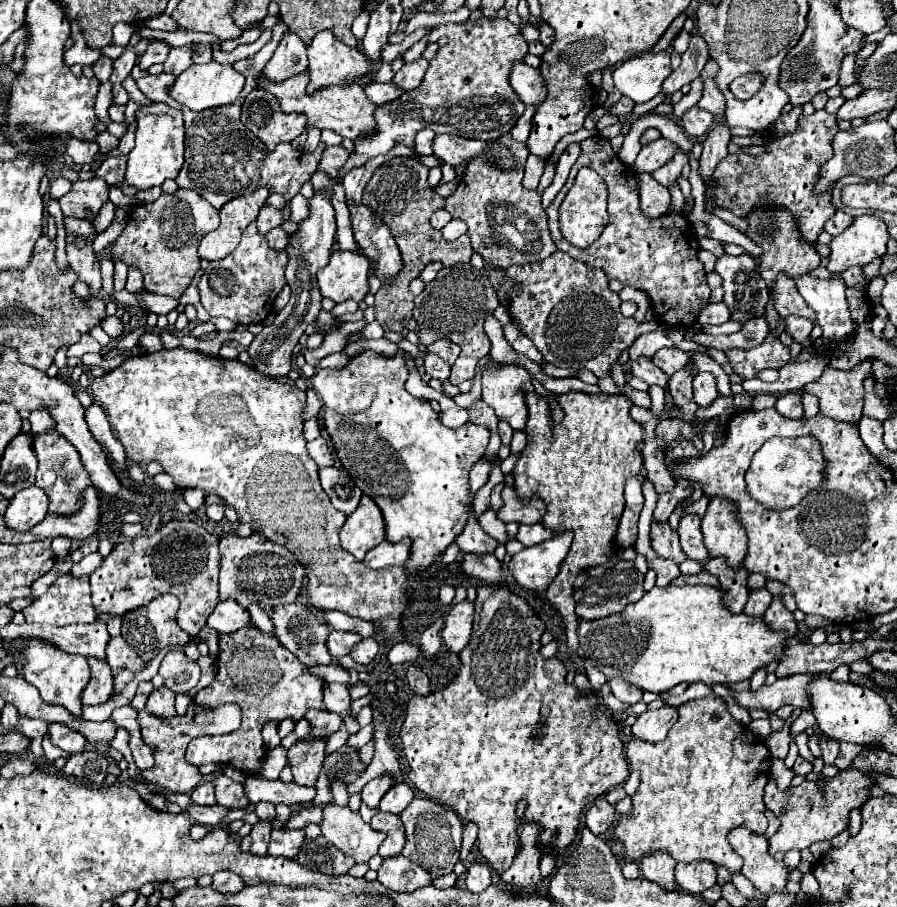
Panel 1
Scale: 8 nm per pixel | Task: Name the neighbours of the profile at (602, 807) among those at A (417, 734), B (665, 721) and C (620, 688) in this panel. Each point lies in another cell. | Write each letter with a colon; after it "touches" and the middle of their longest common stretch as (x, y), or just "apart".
A: touches (592, 802)
B: apart
C: apart

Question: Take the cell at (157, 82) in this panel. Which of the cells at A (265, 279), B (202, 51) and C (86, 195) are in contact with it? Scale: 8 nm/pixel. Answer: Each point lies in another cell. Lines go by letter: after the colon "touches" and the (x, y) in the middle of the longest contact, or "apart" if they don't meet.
A: apart
B: apart
C: apart

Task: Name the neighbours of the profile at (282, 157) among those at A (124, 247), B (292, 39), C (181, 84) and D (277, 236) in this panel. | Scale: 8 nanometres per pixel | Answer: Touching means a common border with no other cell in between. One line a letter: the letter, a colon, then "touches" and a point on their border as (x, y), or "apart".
A: touches (201, 196)
B: touches (272, 54)
C: touches (230, 102)
D: apart

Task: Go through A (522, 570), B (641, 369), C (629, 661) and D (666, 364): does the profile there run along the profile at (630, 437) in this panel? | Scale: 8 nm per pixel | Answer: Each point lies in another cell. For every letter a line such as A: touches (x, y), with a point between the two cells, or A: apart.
A: touches (563, 559)
B: apart
C: touches (577, 633)
D: apart

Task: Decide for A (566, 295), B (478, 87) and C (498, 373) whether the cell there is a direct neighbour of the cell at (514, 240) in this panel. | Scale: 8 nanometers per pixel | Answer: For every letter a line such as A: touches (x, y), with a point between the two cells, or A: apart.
A: touches (530, 262)
B: touches (497, 137)
C: apart

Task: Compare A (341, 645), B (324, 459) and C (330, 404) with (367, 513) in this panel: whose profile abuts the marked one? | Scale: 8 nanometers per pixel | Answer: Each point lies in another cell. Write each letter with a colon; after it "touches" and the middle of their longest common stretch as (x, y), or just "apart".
A: apart
B: apart
C: touches (380, 511)

